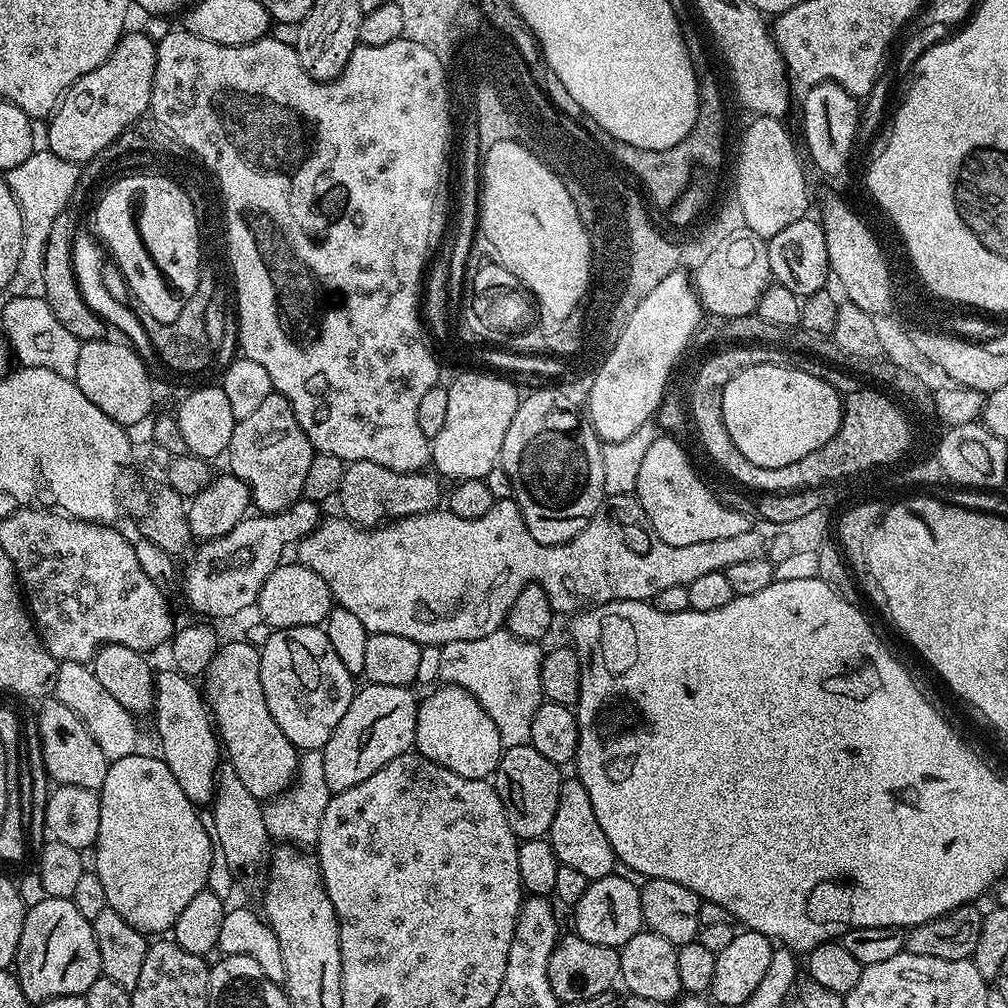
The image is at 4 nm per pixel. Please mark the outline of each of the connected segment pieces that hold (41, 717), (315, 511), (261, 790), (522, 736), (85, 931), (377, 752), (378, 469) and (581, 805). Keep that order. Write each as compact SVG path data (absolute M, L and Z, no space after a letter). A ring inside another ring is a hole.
M55 698L41 699L39 704L36 728L40 731L40 756L44 759L45 770L53 776L56 784L100 789L102 782L106 782L110 762L82 718L70 706Z
M301 498L287 512L249 515L217 540L203 541L200 549L191 553L192 565L184 576L189 602L208 616L236 616L243 608L251 609L266 578L285 559L288 544L303 540L321 523L320 508L317 501Z
M232 640L229 644L221 643L217 647L208 671L202 677L202 692L214 721L215 731L222 741L227 763L234 766L242 786L250 790L256 799L267 802L279 796L295 779L297 774L298 750L282 734L278 722L274 722L274 714L270 714L270 706L266 706L266 694L262 690L260 677L260 648L247 644L244 640Z
M507 630L473 640L459 640L441 647L439 679L471 692L498 726L501 749L522 746L530 741L530 722L542 702L540 694L539 643L523 640Z
M45 896L42 902L38 902L38 906L27 909L22 922L22 938L18 942L18 950L16 951L16 959L14 961L14 975L16 980L22 986L22 994L33 1005L39 1006L43 1000L50 998L62 998L63 996L84 996L90 990L90 986L94 986L94 982L99 980L102 973L100 971L100 955L98 954L98 942L94 938L94 930L92 922L86 918L82 918L82 913L78 911L78 906L74 906L71 898L54 898L53 896Z
M382 684L363 685L364 689L353 695L346 714L342 714L342 722L330 734L330 738L323 746L322 755L325 764L326 785L332 794L342 790L350 790L350 786L358 786L358 782L366 782L370 774L382 770L386 762L398 758L409 751L416 743L416 709L418 696L412 693L408 686L386 686Z
M365 460L351 461L345 467L342 486L338 493L340 508L343 519L351 520L352 523L361 526L378 526L383 522L395 522L401 520L404 516L417 516L420 512L429 511L432 504L432 480L423 471L419 472L395 472L389 468L378 466L374 462Z
M579 778L565 779L560 785L558 810L554 810L554 822L550 826L547 839L552 841L552 849L561 864L579 870L591 882L598 878L613 875L618 861L606 834L602 834L602 826L598 826L598 818L594 818L594 806L590 806L590 794L586 794L586 786L582 786Z

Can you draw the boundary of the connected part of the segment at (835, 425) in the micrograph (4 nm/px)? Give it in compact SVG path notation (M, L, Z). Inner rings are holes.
M751 365L730 378L728 383L726 383L724 392L721 394L721 418L725 422L726 430L730 430L730 438L734 438L734 446L738 446L738 450L742 450L742 454L746 454L746 458L750 462L754 462L758 466L766 466L767 468L790 466L790 462L798 462L798 458L806 458L806 454L810 454L814 450L826 446L826 442L830 442L830 438L834 438L834 434L840 428L841 415L842 396L841 393L837 392L835 386L820 376L803 372L797 366Z

